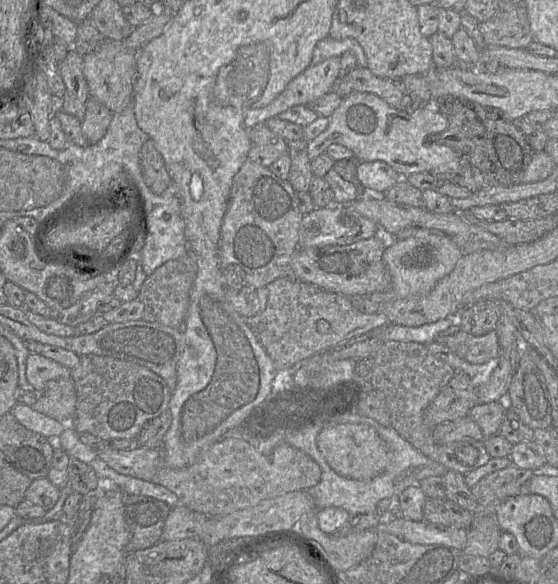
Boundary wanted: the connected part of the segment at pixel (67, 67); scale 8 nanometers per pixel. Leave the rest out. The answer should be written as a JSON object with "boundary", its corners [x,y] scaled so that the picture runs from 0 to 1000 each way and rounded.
{"boundary":[[[124,84],[104,115],[118,154],[113,168],[104,173],[102,185],[147,209],[154,192],[154,176],[161,166],[159,149],[149,127],[149,96],[133,84]]]}

